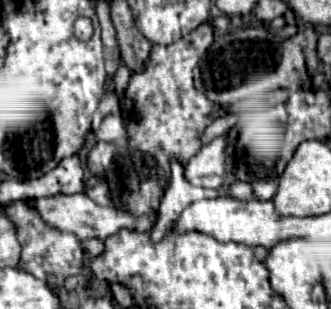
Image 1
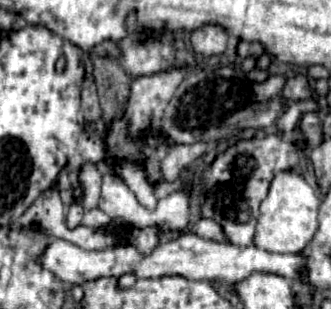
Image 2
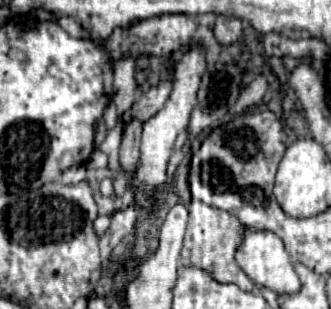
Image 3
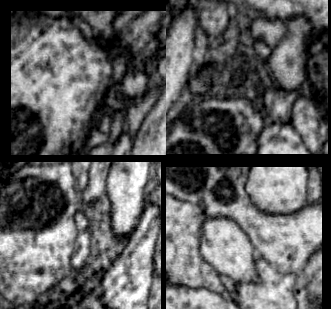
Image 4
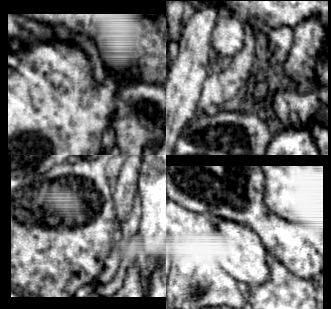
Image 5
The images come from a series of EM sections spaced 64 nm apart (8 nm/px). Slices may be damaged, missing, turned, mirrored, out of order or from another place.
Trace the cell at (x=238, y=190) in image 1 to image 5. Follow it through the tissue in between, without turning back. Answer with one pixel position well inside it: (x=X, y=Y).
(x=197, y=281)

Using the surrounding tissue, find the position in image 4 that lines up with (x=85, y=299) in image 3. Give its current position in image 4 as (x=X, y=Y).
(x=59, y=287)

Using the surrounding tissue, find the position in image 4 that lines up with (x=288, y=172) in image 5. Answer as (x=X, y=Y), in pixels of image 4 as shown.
(x=276, y=149)

